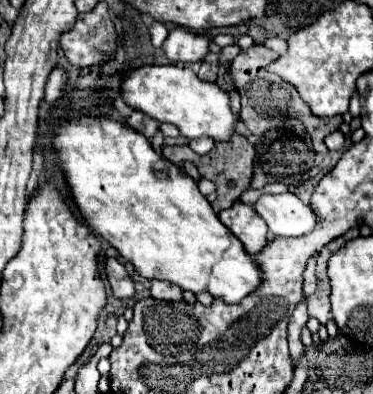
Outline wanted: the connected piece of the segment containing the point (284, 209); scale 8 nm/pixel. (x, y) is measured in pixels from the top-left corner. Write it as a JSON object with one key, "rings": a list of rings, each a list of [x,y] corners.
{"rings":[[[289,191],[281,195],[265,193],[253,203],[253,209],[277,237],[299,237],[315,229],[315,213],[311,213],[311,207]]]}

